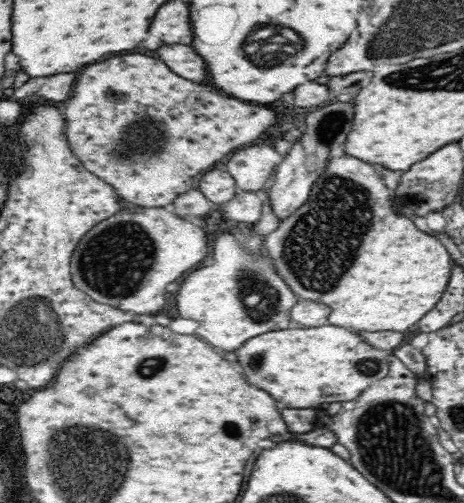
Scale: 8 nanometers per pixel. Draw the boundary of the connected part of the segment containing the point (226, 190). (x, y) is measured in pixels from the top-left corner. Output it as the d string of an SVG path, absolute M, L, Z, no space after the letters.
M215 167L203 175L199 191L216 204L229 201L236 192L236 183L233 177L222 167Z

